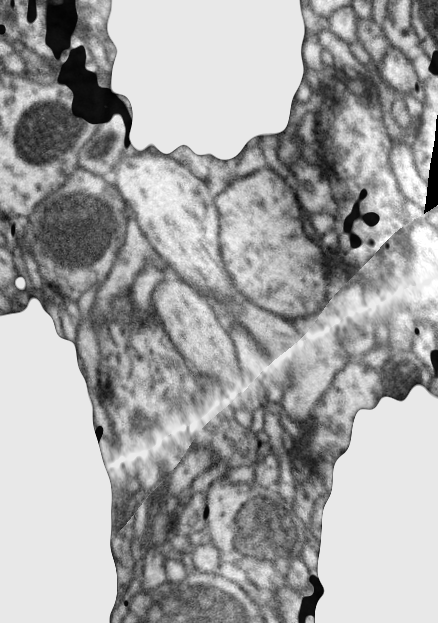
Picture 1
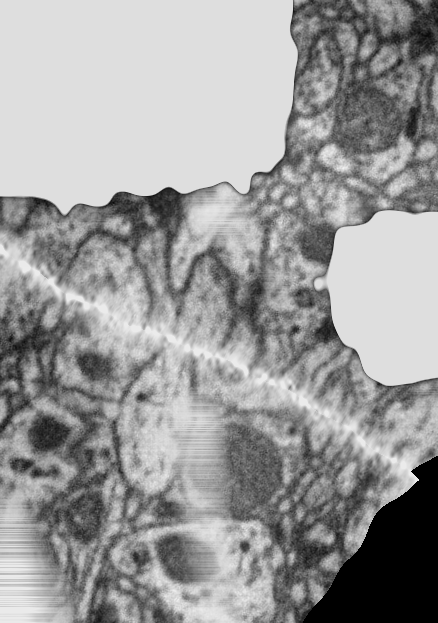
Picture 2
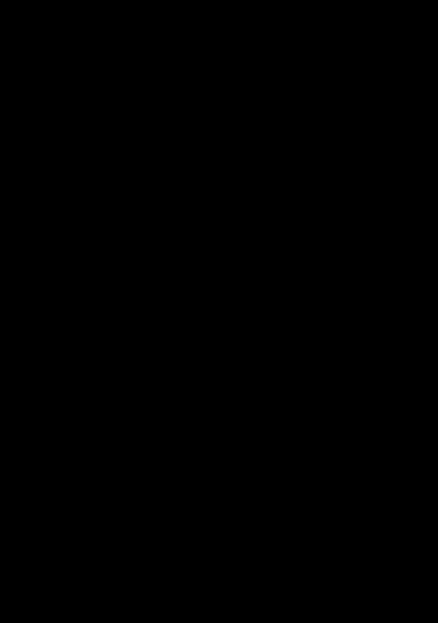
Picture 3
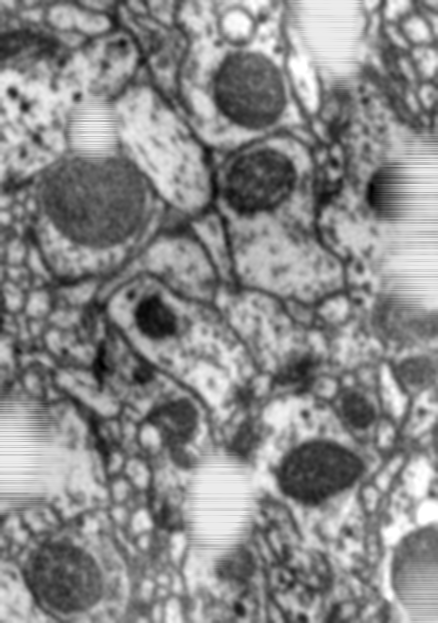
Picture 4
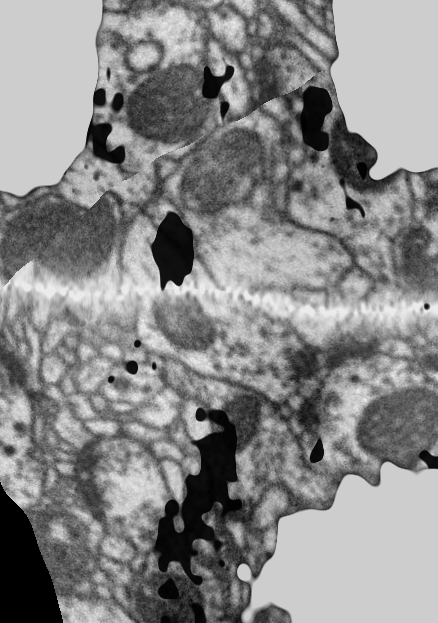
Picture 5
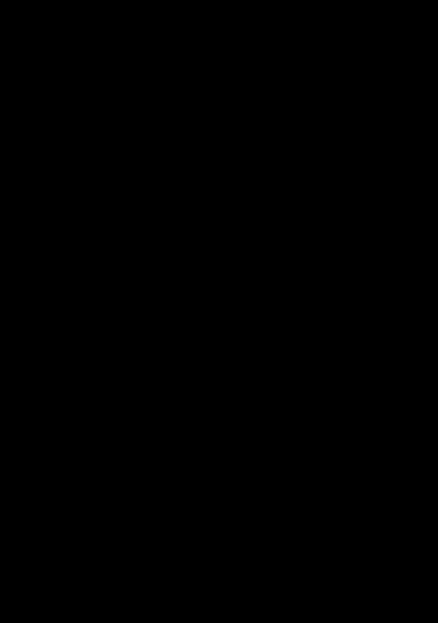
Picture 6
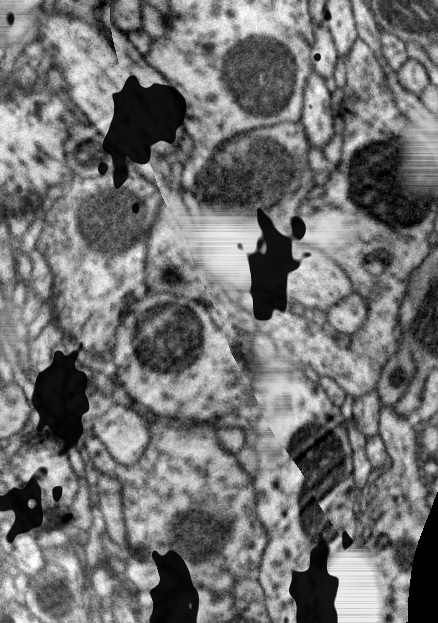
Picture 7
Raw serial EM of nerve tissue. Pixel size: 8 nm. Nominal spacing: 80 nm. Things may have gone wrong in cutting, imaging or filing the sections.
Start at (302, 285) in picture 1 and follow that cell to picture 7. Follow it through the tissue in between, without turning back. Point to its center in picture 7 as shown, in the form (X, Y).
(247, 197)

